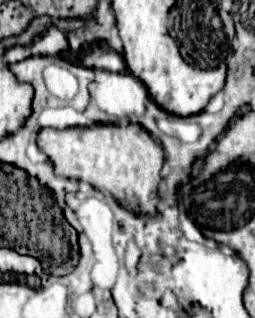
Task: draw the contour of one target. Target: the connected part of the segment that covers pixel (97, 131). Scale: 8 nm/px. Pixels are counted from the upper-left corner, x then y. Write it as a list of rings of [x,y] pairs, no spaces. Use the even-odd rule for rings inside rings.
[[[96,123],[90,127],[40,129],[36,143],[40,151],[46,153],[52,161],[56,175],[82,179],[100,191],[110,191],[120,203],[128,203],[132,211],[138,211],[142,215],[156,213],[164,153],[142,125]]]

